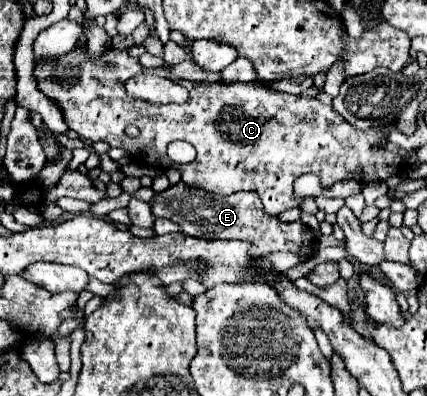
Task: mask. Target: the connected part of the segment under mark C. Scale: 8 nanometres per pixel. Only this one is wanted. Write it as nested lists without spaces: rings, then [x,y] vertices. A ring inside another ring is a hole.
[[[82,49],[80,53],[70,51],[68,55],[46,59],[44,63],[36,65],[34,75],[38,79],[38,89],[60,105],[66,125],[74,129],[82,139],[106,141],[110,147],[124,147],[132,159],[152,163],[152,165],[160,163],[162,167],[174,167],[166,155],[166,145],[174,139],[184,139],[192,143],[198,151],[192,163],[182,165],[182,181],[188,187],[196,187],[196,189],[216,193],[216,195],[232,195],[238,189],[256,191],[268,215],[280,215],[286,209],[302,205],[302,197],[294,197],[292,183],[304,173],[318,175],[322,187],[328,189],[338,181],[350,181],[350,179],[358,183],[386,181],[392,175],[398,175],[398,169],[404,165],[404,157],[400,153],[386,149],[390,133],[398,129],[396,121],[384,127],[370,127],[368,131],[358,131],[350,123],[344,123],[344,119],[340,119],[340,115],[336,115],[332,107],[322,105],[318,99],[304,97],[304,95],[288,95],[288,93],[272,89],[270,85],[262,81],[232,83],[232,85],[220,85],[220,83],[208,83],[208,81],[182,81],[182,85],[190,91],[188,103],[150,105],[144,101],[130,99],[124,91],[126,75],[138,73],[138,71],[140,71],[138,59],[130,57],[126,51],[118,53],[118,51],[108,49],[98,61],[92,61],[86,55],[86,49]],[[108,61],[116,65],[114,71],[104,67]],[[126,125],[140,127],[140,135],[134,139],[128,137],[124,133]],[[374,143],[378,143],[378,151],[370,153],[370,147]]]

